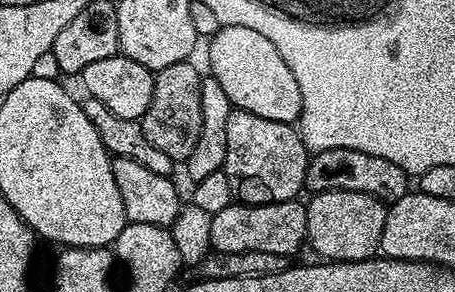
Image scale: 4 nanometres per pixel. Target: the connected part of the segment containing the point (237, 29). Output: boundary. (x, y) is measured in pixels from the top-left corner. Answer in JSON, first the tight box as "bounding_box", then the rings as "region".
{"bounding_box":[207,26,303,125],"region":[[[222,26],[208,44],[211,44],[207,48],[207,60],[211,63],[209,75],[221,82],[221,90],[225,90],[235,108],[273,122],[294,125],[298,121],[303,103],[297,78],[293,78],[293,70],[285,66],[285,58],[277,54],[277,46],[273,46],[269,38],[245,26]]]}

